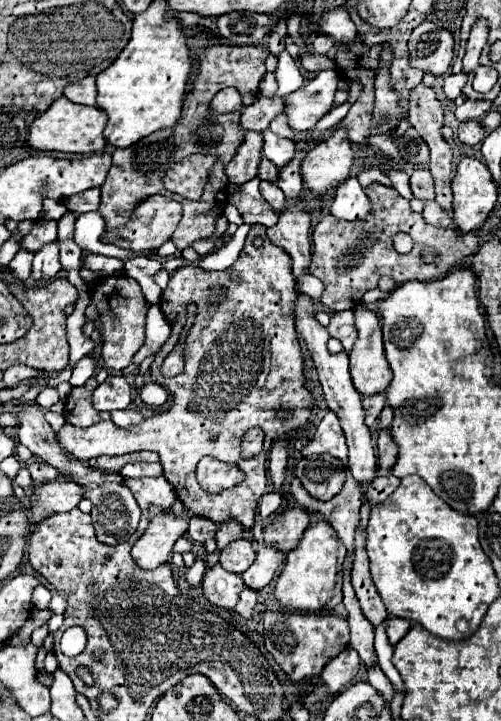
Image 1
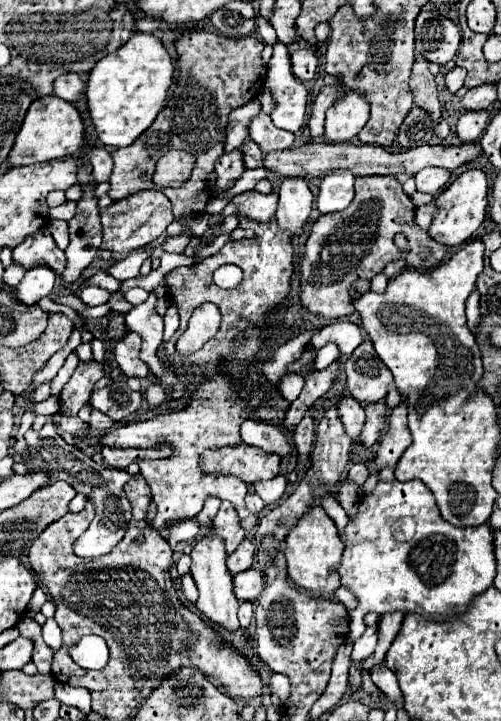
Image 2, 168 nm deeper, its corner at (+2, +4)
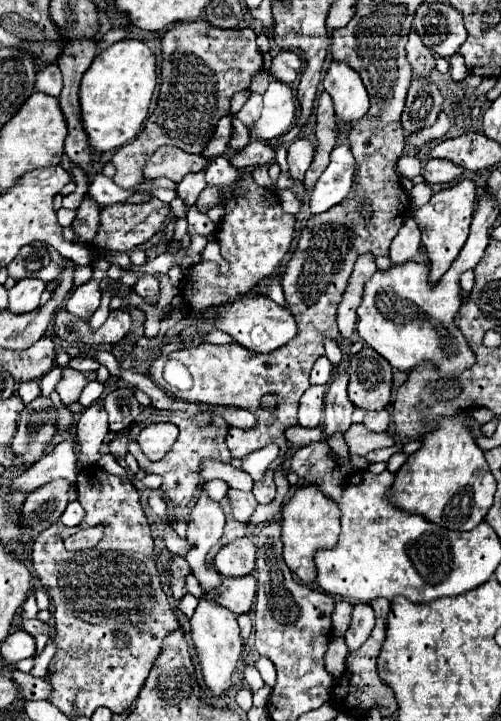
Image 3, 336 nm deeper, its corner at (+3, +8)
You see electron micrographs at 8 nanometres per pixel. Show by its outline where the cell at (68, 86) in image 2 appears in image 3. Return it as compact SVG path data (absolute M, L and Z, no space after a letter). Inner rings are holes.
M48 64L36 74L36 90L50 96L60 96L62 92L62 72L56 64Z

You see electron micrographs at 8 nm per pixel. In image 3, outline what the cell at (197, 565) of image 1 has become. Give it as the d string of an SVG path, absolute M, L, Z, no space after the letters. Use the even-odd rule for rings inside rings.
M186 594L182 600L180 600L180 610L190 618L192 614L194 614L194 608L198 606L198 598L196 596L192 596L192 594Z

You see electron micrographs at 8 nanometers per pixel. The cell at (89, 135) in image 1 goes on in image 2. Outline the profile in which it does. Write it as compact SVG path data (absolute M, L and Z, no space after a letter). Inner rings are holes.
M43 96L37 98L21 124L21 130L15 136L15 144L9 152L7 162L11 166L29 166L37 162L49 162L57 158L67 158L71 154L77 154L83 148L83 120L79 116L79 110L57 96Z

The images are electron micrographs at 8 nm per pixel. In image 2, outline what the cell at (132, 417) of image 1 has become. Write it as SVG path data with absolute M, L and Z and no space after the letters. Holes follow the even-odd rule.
M93 410L93 412L91 412L91 418L89 418L89 422L87 422L87 426L89 426L91 430L99 432L99 434L105 434L109 428L115 426L115 422L113 422L109 416L105 416L103 412Z

